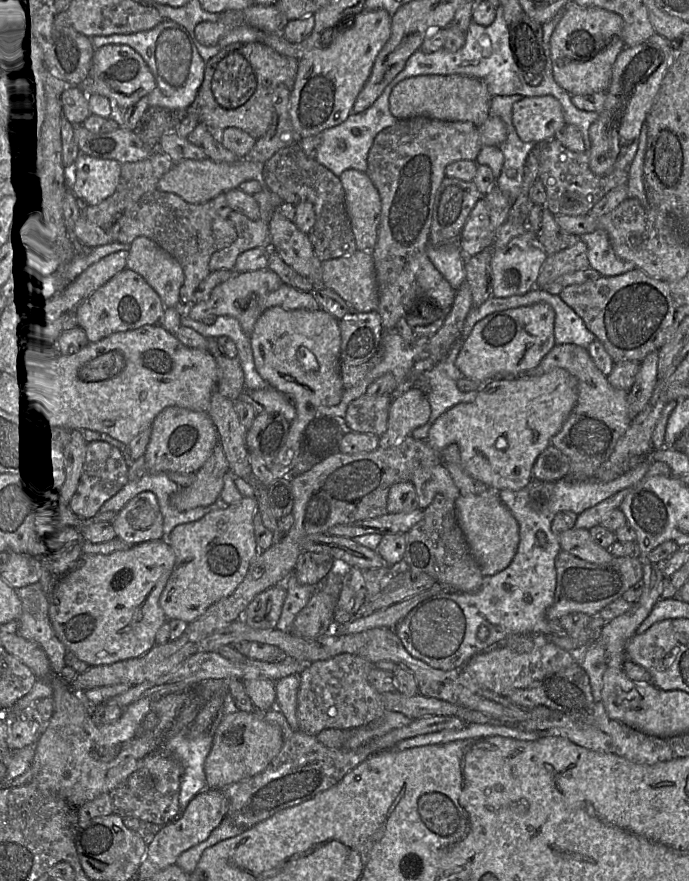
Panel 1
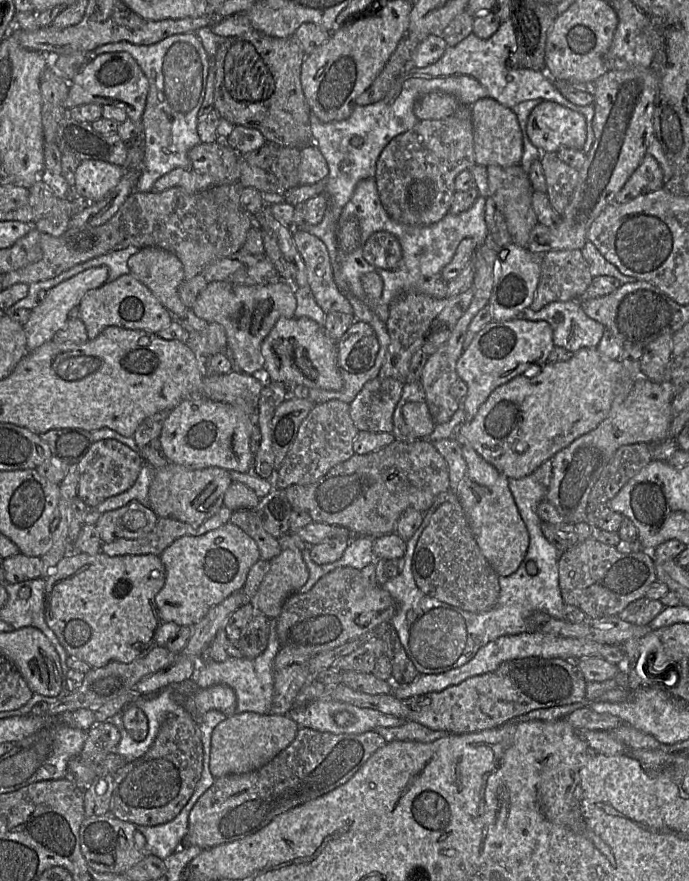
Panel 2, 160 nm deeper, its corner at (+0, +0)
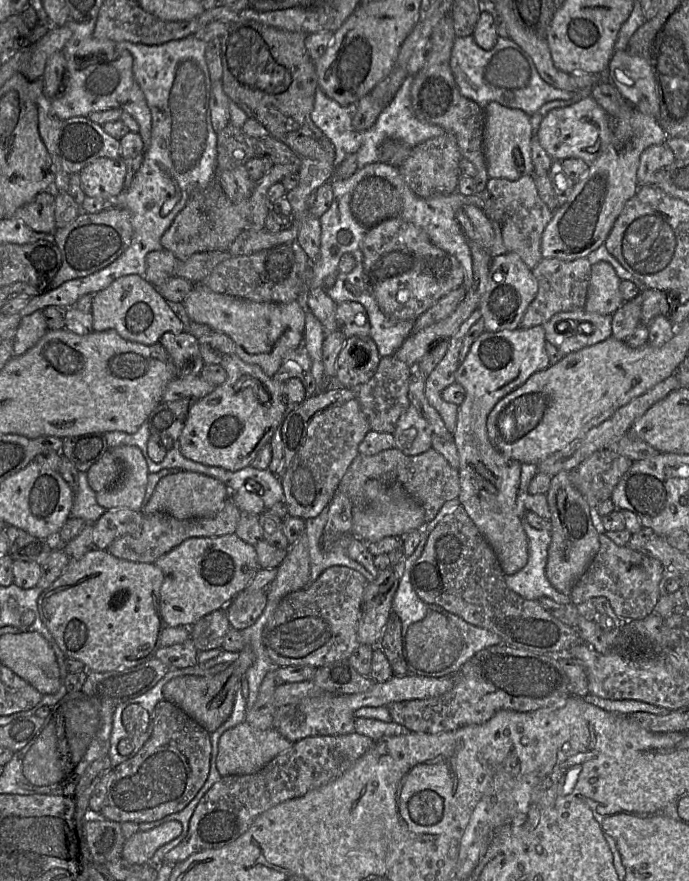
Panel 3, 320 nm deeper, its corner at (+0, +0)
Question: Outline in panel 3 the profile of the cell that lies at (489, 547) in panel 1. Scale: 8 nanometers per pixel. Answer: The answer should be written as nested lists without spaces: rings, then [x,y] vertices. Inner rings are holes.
[[[543,325],[528,329],[483,332],[472,344],[465,360],[456,371],[456,383],[465,389],[465,399],[459,405],[457,426],[453,434],[459,454],[460,494],[458,499],[481,534],[494,550],[505,575],[521,570],[528,562],[528,538],[517,514],[517,494],[521,477],[521,463],[507,458],[490,442],[487,434],[487,418],[497,402],[524,384],[534,373],[551,365],[545,350],[545,329]]]

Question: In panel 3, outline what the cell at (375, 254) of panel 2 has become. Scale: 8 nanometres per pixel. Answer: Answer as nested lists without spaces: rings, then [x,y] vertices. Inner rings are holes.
[[[400,217],[370,229],[361,244],[365,282],[384,315],[393,321],[416,320],[438,300],[464,284],[459,260],[435,246],[420,227]]]

